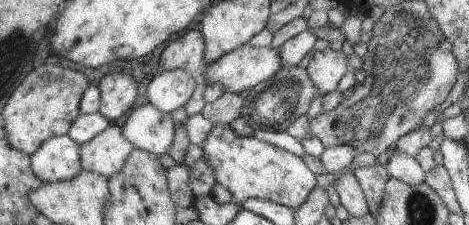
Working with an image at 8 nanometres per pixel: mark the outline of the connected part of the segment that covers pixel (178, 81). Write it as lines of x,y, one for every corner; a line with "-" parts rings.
182,69
162,70
152,77
145,95
151,105
169,113
185,105
195,85
189,72

